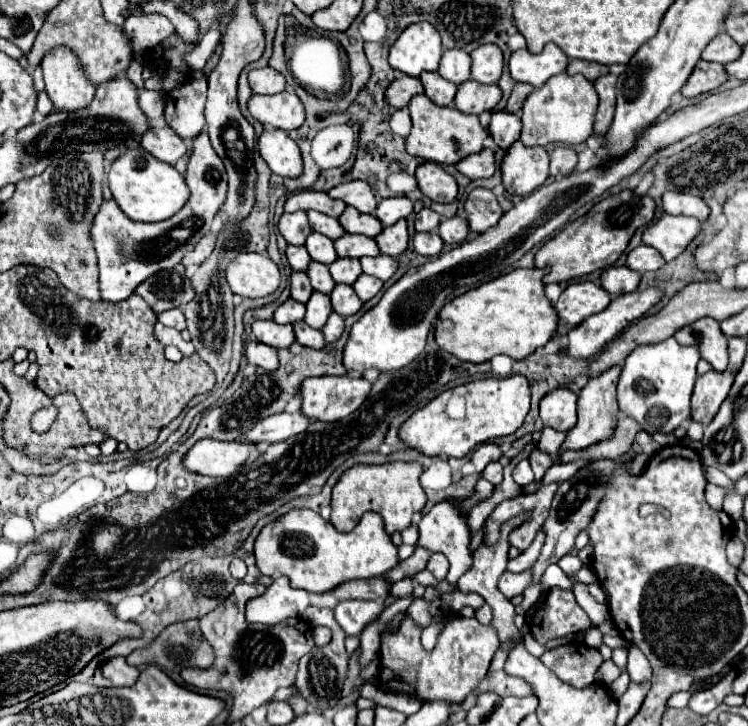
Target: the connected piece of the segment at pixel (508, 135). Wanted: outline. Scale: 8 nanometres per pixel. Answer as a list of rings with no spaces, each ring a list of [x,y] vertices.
[[[495,111],[489,125],[489,135],[501,149],[509,149],[521,133],[521,119],[509,111]]]

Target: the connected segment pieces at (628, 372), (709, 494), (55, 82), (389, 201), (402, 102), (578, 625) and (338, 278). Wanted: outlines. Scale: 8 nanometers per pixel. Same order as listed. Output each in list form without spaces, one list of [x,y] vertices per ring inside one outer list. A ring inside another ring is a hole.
[[[673,337],[653,343],[639,345],[625,363],[617,385],[619,411],[633,417],[647,433],[673,433],[683,421],[691,419],[691,391],[697,379],[697,361],[701,359],[697,347],[679,345]]]
[[[709,483],[707,491],[705,491],[705,497],[707,497],[707,501],[711,503],[713,509],[721,509],[723,507],[723,499],[725,499],[725,489],[719,487],[719,485]]]
[[[53,47],[43,57],[45,91],[53,105],[63,111],[77,111],[91,103],[95,85],[85,75],[77,53],[71,47]]]
[[[387,197],[377,205],[375,211],[375,215],[385,227],[397,223],[403,217],[409,217],[411,213],[413,213],[413,203],[407,197]]]
[[[403,75],[403,77],[399,77],[399,79],[395,79],[395,81],[389,83],[389,87],[385,91],[385,99],[387,99],[387,103],[391,107],[401,109],[401,107],[409,105],[409,101],[411,101],[413,95],[419,95],[419,93],[423,93],[419,77],[407,77],[407,75]]]
[[[553,587],[549,589],[545,601],[533,613],[529,629],[533,637],[541,645],[545,645],[549,639],[563,637],[567,633],[583,631],[589,627],[591,627],[591,619],[575,601],[573,591]]]
[[[339,257],[329,265],[329,271],[335,279],[335,283],[345,283],[345,285],[353,285],[355,279],[361,275],[361,265],[357,259],[349,259],[349,257]]]

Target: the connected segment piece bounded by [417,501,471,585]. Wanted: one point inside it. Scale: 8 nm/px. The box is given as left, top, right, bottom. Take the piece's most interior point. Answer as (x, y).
(443, 529)

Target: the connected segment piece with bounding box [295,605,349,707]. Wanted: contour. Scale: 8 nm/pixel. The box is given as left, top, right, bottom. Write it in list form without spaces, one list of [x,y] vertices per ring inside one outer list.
[[[311,605],[305,609],[303,619],[311,625],[329,627],[333,631],[333,639],[325,647],[315,647],[307,657],[301,657],[295,687],[301,691],[301,697],[305,697],[307,701],[315,701],[315,703],[321,703],[325,707],[335,707],[339,697],[341,697],[341,689],[343,689],[343,681],[345,681],[345,669],[347,669],[347,661],[349,661],[349,655],[347,655],[345,645],[343,645],[345,631],[341,631],[341,625],[335,621],[333,611],[327,607]]]

